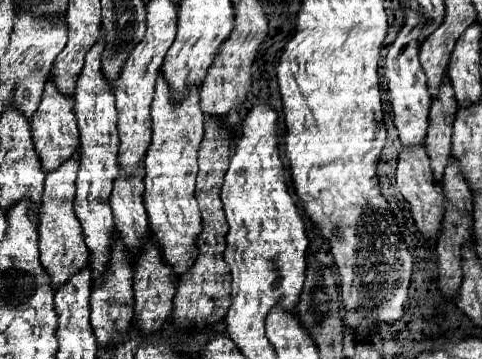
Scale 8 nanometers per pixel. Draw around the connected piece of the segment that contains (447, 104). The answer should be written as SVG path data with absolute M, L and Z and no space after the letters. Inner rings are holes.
M445 79L445 83L441 85L441 91L439 91L439 97L431 103L429 133L425 139L435 183L441 183L441 175L451 159L449 123L453 123L453 111L457 111L457 101L455 101L455 93L453 93L449 79Z

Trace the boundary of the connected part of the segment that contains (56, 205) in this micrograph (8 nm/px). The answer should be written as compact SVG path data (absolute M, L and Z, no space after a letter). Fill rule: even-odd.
M75 155L67 159L59 169L47 173L45 177L45 191L43 191L43 201L39 207L39 213L41 213L39 251L41 251L41 265L45 267L45 271L49 271L53 289L61 287L61 283L67 283L73 271L81 271L81 267L87 267L89 263L89 249L83 243L81 225L77 223L77 217L73 213L77 169L79 169L79 159Z

